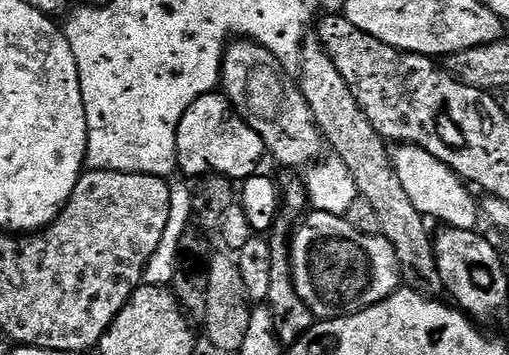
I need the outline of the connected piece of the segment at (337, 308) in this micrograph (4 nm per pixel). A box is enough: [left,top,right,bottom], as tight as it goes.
[290,211,400,320]

